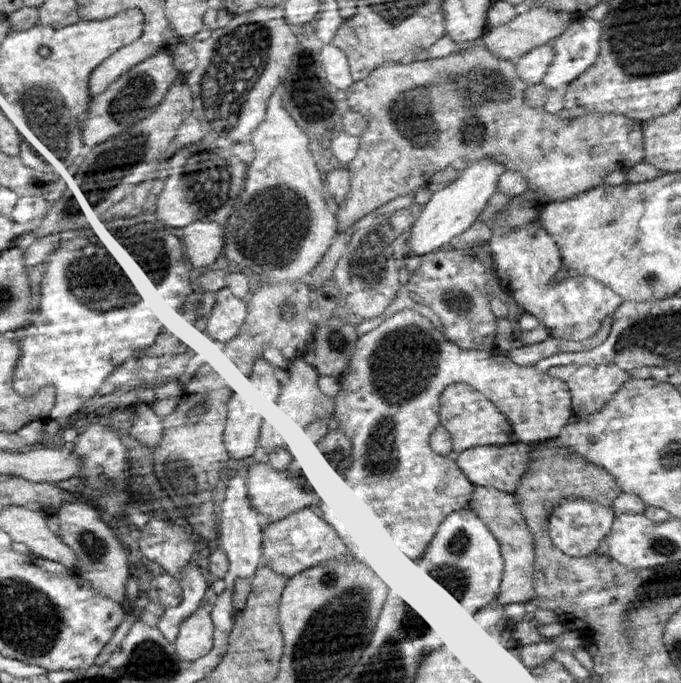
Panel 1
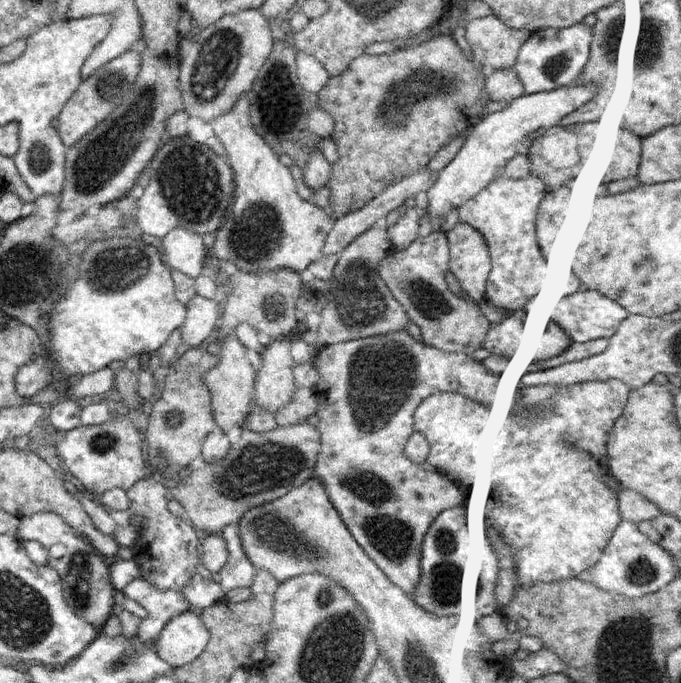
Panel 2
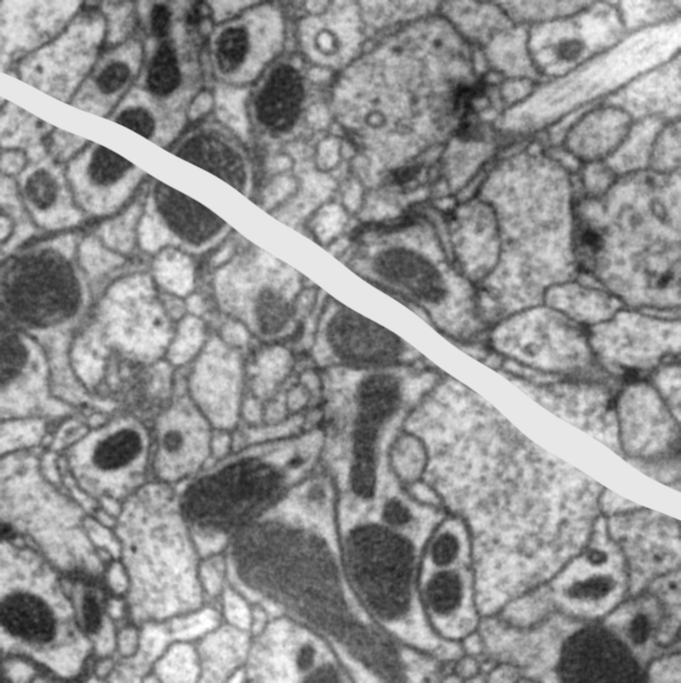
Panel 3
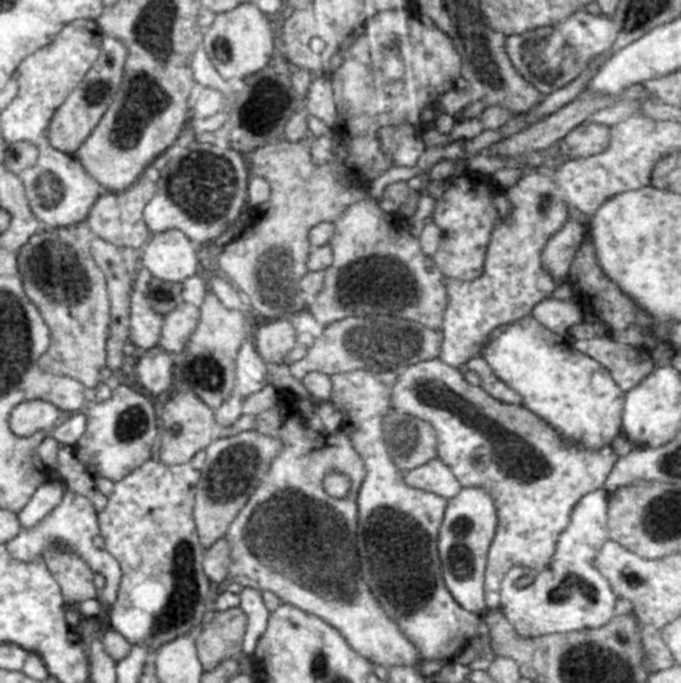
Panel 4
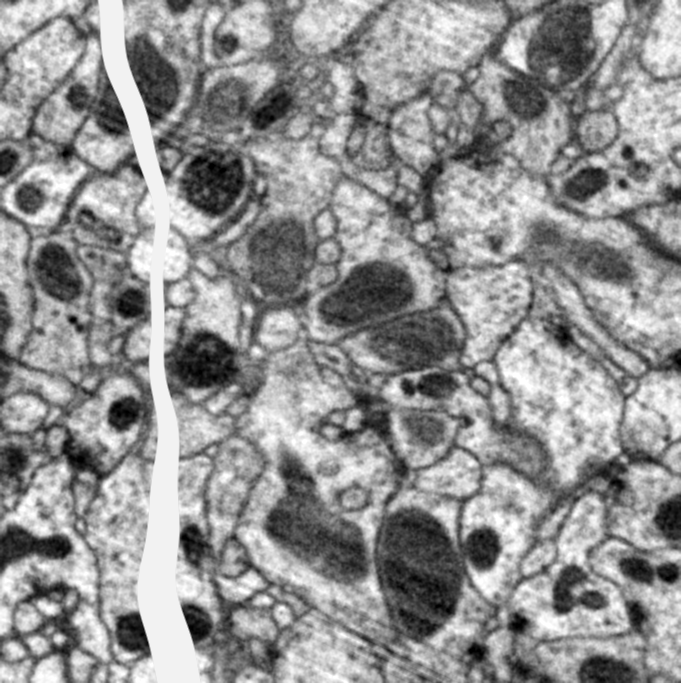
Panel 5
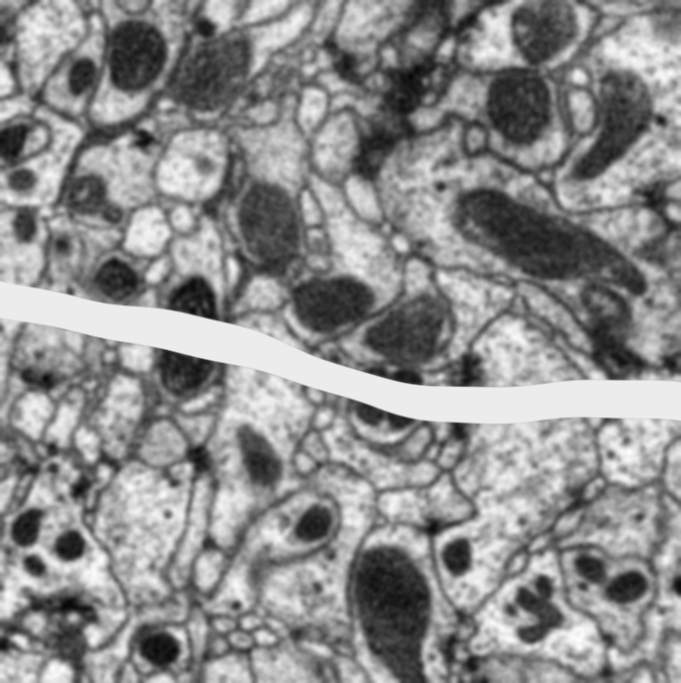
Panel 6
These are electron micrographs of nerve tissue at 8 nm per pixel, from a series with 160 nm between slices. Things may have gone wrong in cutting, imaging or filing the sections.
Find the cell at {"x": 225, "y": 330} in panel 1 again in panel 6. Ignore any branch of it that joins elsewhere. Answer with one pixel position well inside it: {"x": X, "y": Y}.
{"x": 137, "y": 354}

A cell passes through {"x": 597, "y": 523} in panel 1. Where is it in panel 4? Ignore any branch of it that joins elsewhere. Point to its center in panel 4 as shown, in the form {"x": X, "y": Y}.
{"x": 535, "y": 476}

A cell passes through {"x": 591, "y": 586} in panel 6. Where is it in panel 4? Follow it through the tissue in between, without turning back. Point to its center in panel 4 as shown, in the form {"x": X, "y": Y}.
{"x": 663, "y": 588}

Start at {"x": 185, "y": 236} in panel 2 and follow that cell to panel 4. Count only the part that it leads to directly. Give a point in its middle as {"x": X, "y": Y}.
{"x": 169, "y": 257}

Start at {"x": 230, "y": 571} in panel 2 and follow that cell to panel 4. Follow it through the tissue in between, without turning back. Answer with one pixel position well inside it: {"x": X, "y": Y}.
{"x": 253, "y": 603}

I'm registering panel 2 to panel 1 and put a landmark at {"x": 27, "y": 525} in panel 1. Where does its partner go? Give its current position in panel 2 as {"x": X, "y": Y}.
{"x": 17, "y": 518}

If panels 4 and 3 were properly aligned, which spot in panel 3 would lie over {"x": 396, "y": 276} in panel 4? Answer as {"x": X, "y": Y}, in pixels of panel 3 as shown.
{"x": 403, "y": 265}

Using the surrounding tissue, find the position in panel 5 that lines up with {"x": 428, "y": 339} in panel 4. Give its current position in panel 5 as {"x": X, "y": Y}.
{"x": 446, "y": 337}

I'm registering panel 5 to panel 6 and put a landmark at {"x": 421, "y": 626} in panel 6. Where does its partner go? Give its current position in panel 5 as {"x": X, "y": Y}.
{"x": 443, "y": 609}

